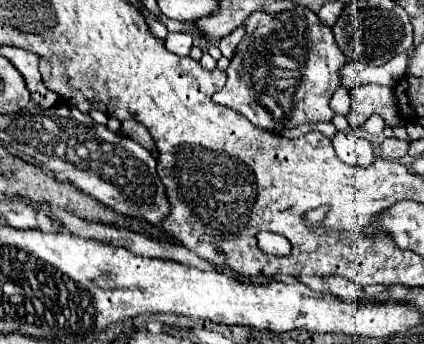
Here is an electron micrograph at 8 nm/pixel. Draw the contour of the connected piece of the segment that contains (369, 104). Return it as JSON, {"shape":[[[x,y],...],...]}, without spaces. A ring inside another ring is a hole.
{"shape":[[[365,84],[351,90],[351,110],[349,110],[349,124],[353,128],[361,128],[371,114],[383,116],[389,120],[395,116],[395,102],[393,90],[389,86]]]}

